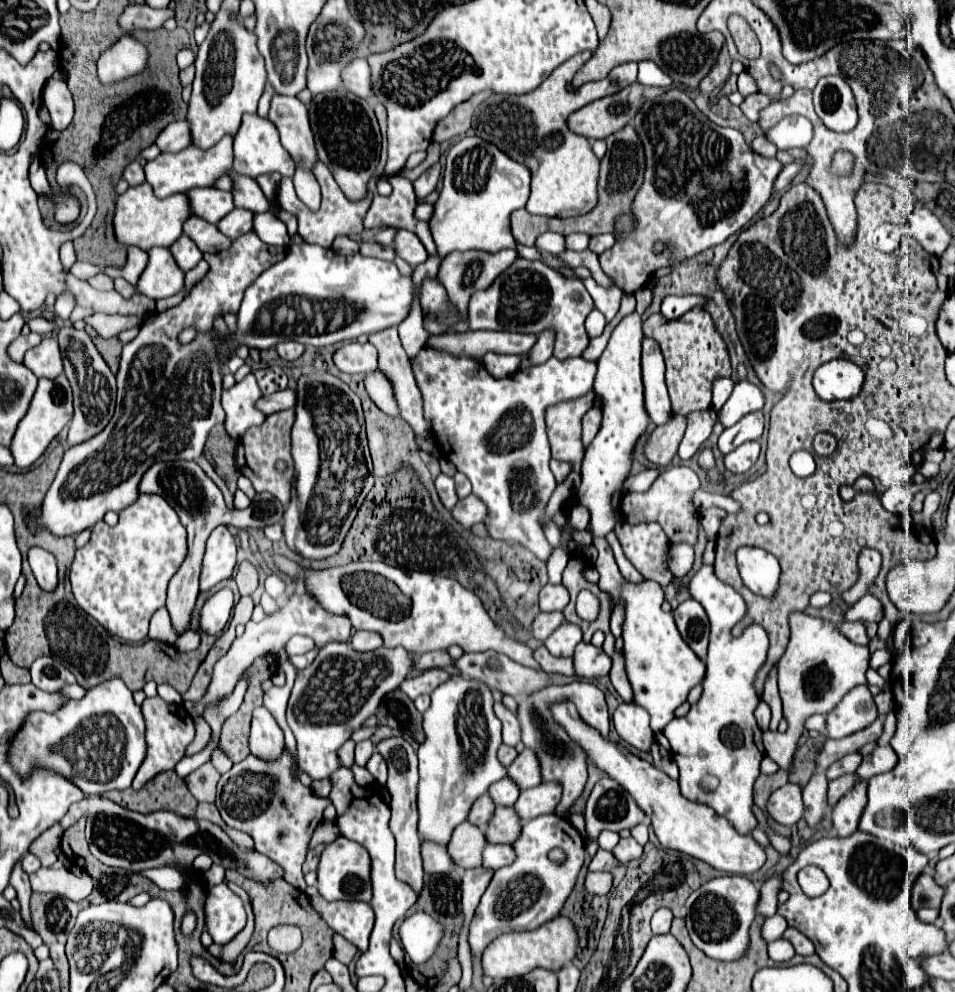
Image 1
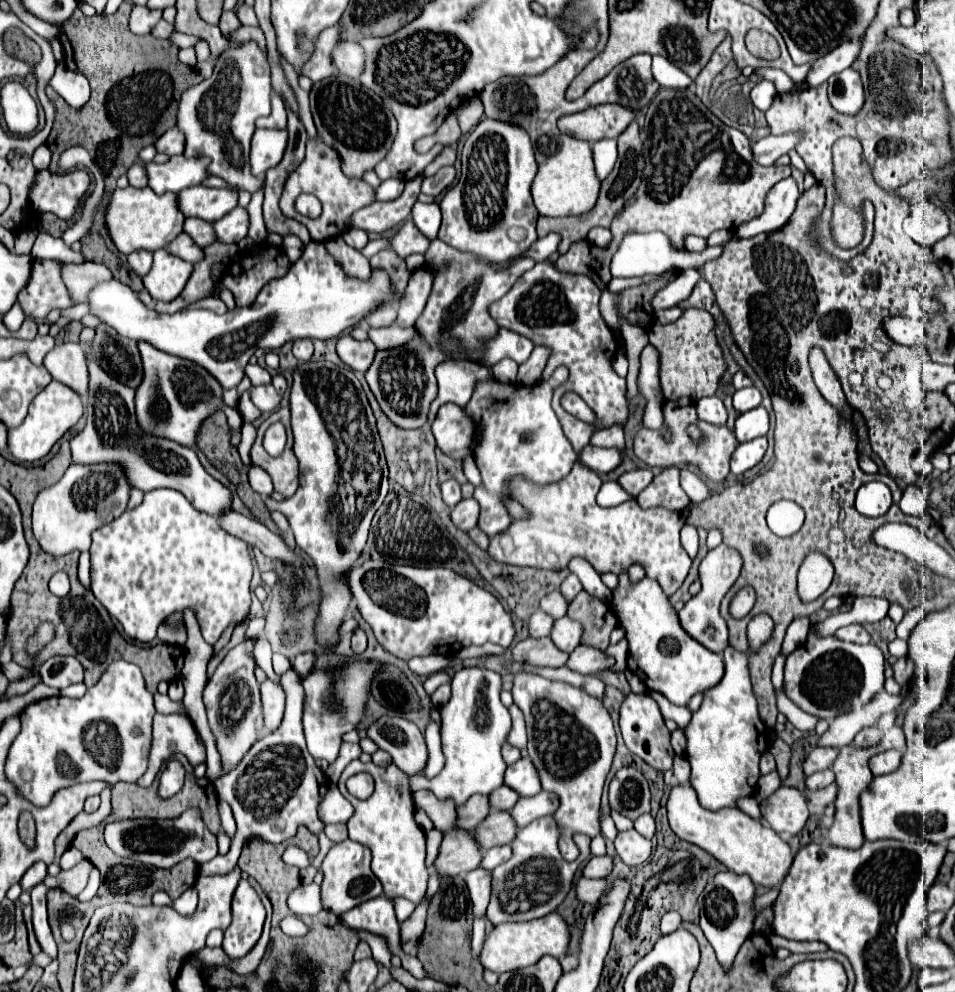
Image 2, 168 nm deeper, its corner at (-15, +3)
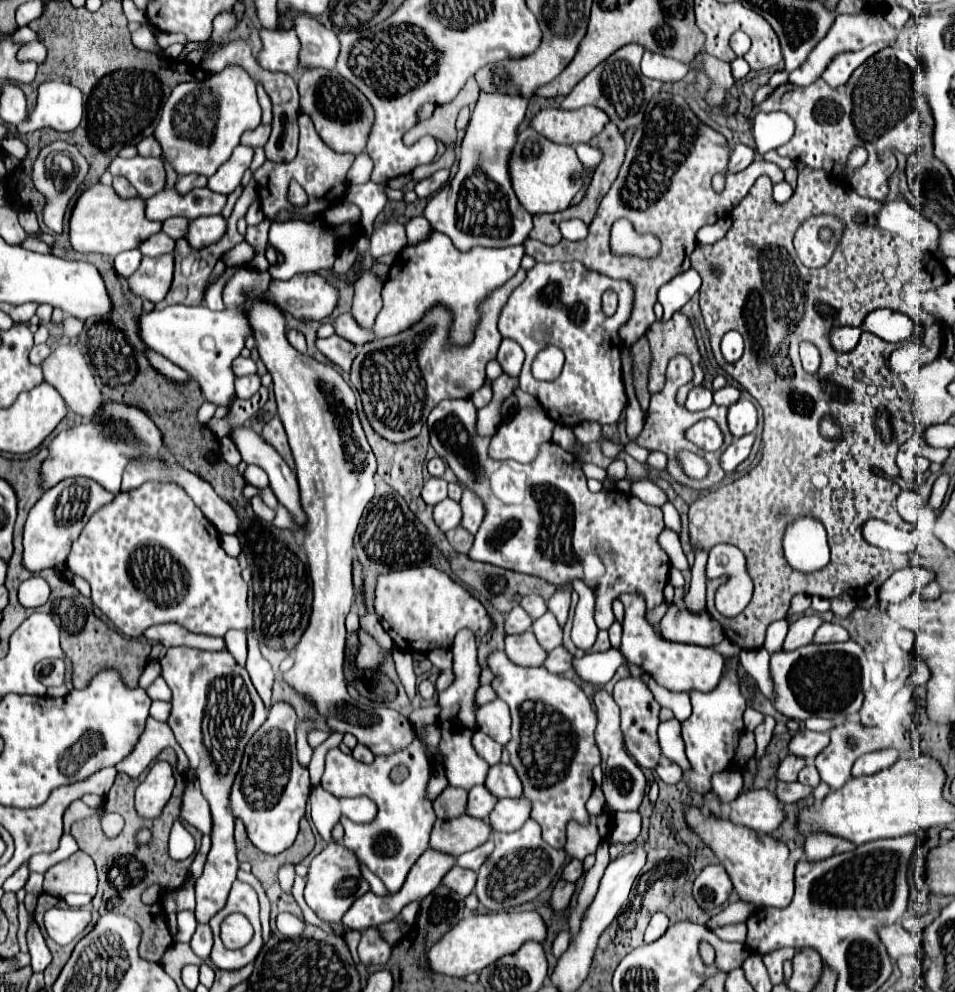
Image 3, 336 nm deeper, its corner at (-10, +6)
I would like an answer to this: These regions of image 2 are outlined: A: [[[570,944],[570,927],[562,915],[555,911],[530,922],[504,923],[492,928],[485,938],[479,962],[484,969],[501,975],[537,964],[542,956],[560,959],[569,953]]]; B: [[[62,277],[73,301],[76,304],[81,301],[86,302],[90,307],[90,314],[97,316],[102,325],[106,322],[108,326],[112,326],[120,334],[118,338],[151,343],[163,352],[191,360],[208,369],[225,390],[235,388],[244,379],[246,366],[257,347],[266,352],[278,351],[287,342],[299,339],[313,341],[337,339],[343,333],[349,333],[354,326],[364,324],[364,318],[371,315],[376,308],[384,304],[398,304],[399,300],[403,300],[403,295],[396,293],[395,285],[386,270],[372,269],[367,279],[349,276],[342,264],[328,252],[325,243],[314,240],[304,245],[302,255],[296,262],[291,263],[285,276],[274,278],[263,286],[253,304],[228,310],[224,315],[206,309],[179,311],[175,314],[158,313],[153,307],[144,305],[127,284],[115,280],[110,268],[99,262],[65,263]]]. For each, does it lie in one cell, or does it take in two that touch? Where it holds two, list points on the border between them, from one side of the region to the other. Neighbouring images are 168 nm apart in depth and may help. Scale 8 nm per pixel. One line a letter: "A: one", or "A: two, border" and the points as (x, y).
A: one
B: two, border (113, 279), (98, 283), (87, 294), (86, 301)

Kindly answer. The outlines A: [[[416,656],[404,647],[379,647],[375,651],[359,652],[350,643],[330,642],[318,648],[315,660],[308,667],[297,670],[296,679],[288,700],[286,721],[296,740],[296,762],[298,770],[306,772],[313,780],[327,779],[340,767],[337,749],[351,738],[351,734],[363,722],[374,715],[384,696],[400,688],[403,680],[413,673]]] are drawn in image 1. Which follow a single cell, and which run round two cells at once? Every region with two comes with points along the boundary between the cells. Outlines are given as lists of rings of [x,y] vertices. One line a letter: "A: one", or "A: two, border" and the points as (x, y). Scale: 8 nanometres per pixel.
A: one

